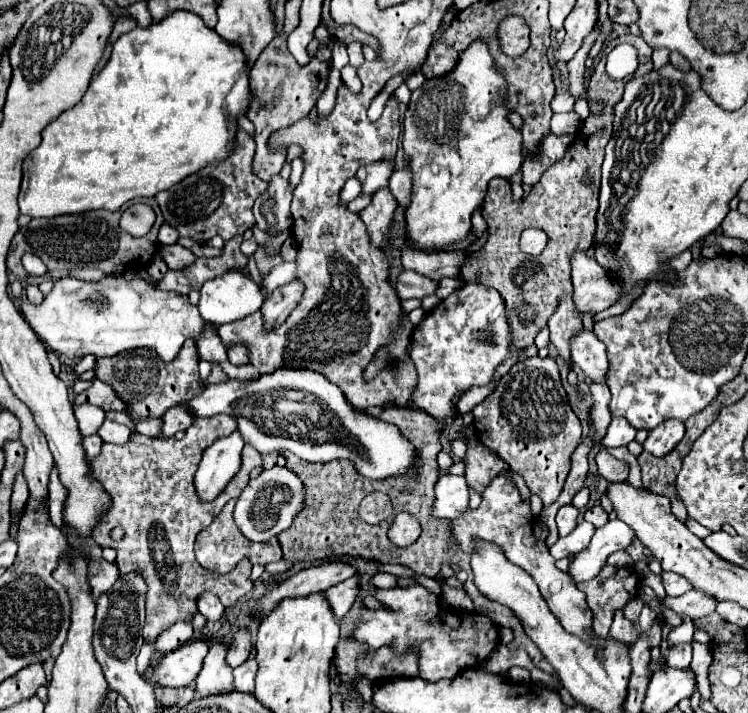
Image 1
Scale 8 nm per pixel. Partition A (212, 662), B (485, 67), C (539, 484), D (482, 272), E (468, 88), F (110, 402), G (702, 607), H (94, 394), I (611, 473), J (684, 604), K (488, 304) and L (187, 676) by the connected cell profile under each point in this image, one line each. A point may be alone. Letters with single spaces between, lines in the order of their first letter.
A
B E
C
D
F H
G J
I
K
L

